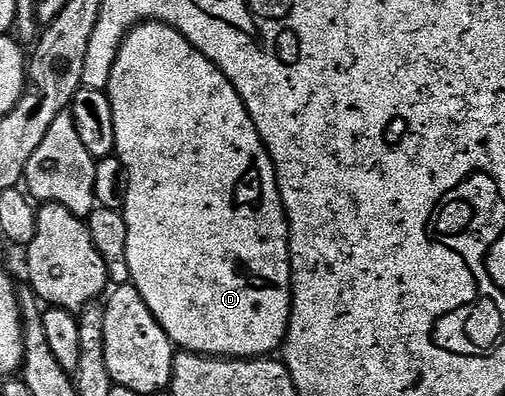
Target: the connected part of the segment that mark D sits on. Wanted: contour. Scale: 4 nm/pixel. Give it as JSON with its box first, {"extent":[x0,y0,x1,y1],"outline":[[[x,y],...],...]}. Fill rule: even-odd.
{"extent":[106,22,292,360],"outline":[[[145,22],[137,24],[120,44],[112,72],[108,76],[106,93],[109,102],[112,104],[114,134],[116,135],[115,155],[120,157],[121,162],[124,163],[124,168],[128,171],[128,189],[126,190],[126,202],[122,211],[126,218],[126,262],[130,262],[130,274],[132,275],[130,282],[136,287],[138,294],[142,294],[146,306],[150,306],[154,318],[162,326],[162,330],[166,330],[166,334],[172,339],[172,343],[177,349],[194,352],[198,356],[235,358],[238,360],[271,357],[275,353],[272,351],[275,348],[277,351],[284,343],[284,336],[288,333],[288,319],[292,313],[292,263],[290,262],[290,250],[288,249],[288,215],[284,213],[284,203],[280,200],[280,191],[276,181],[276,167],[272,165],[270,154],[266,150],[266,146],[242,102],[238,90],[234,90],[234,86],[228,81],[226,74],[222,74],[222,70],[218,70],[218,66],[214,66],[214,62],[210,62],[205,58],[178,30],[174,30],[169,24]]]}

